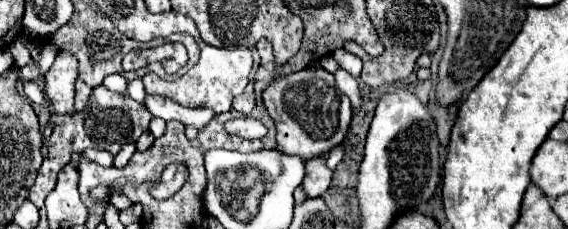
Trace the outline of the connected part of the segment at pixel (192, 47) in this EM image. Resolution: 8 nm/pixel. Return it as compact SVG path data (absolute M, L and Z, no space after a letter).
M175 33L175 42L178 41L184 44L188 53L188 61L184 66L182 73L185 74L192 66L194 66L198 62L200 50L198 43L191 35L185 33Z

